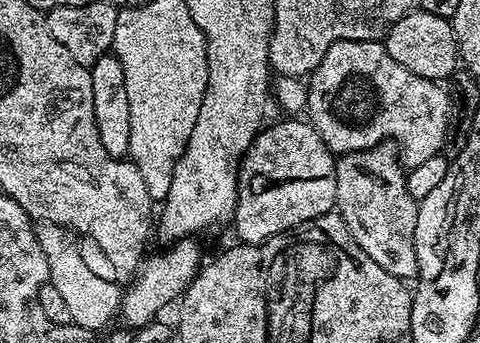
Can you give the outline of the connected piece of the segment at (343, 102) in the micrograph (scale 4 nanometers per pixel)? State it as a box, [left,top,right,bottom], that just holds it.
[307,41,451,169]

